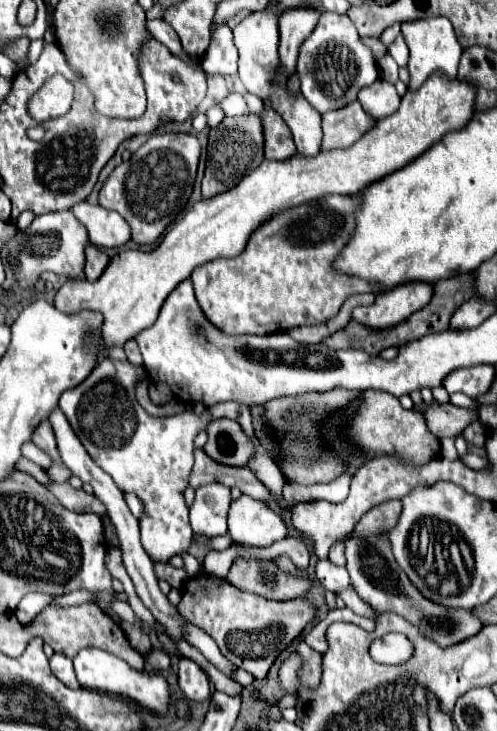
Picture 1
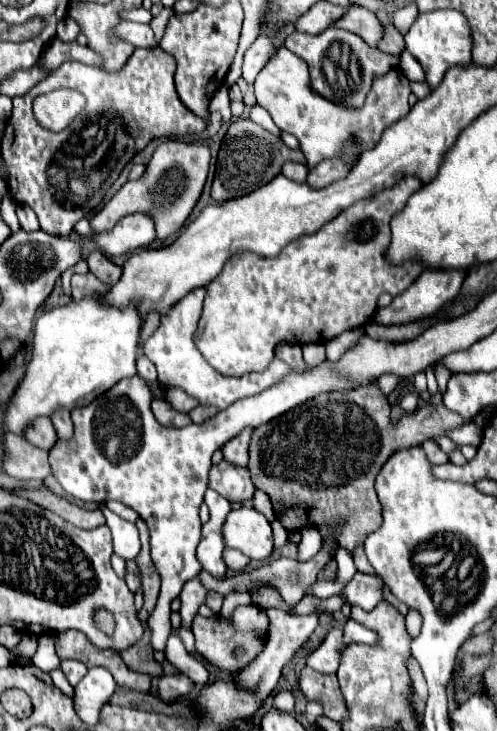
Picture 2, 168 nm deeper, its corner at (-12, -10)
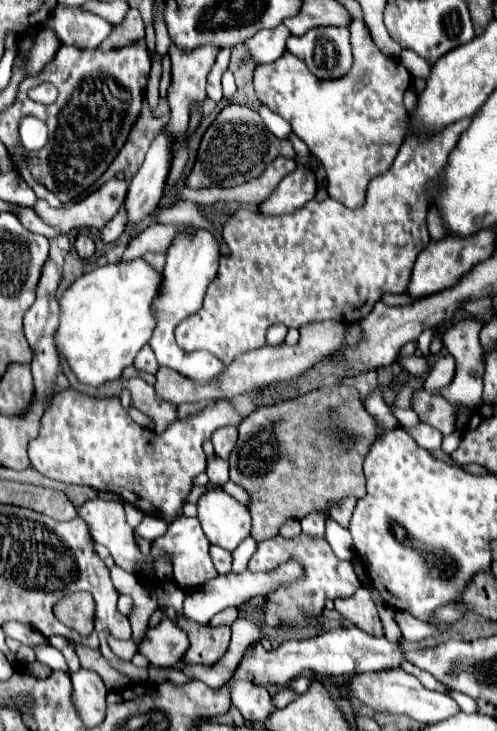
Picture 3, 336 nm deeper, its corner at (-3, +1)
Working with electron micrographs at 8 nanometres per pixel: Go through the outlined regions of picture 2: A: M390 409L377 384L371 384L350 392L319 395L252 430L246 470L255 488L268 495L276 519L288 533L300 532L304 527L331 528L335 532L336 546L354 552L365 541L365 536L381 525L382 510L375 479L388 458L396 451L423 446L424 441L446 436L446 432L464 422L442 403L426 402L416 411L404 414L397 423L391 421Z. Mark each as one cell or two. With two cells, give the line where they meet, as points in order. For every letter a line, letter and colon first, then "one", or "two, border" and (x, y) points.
A: one

